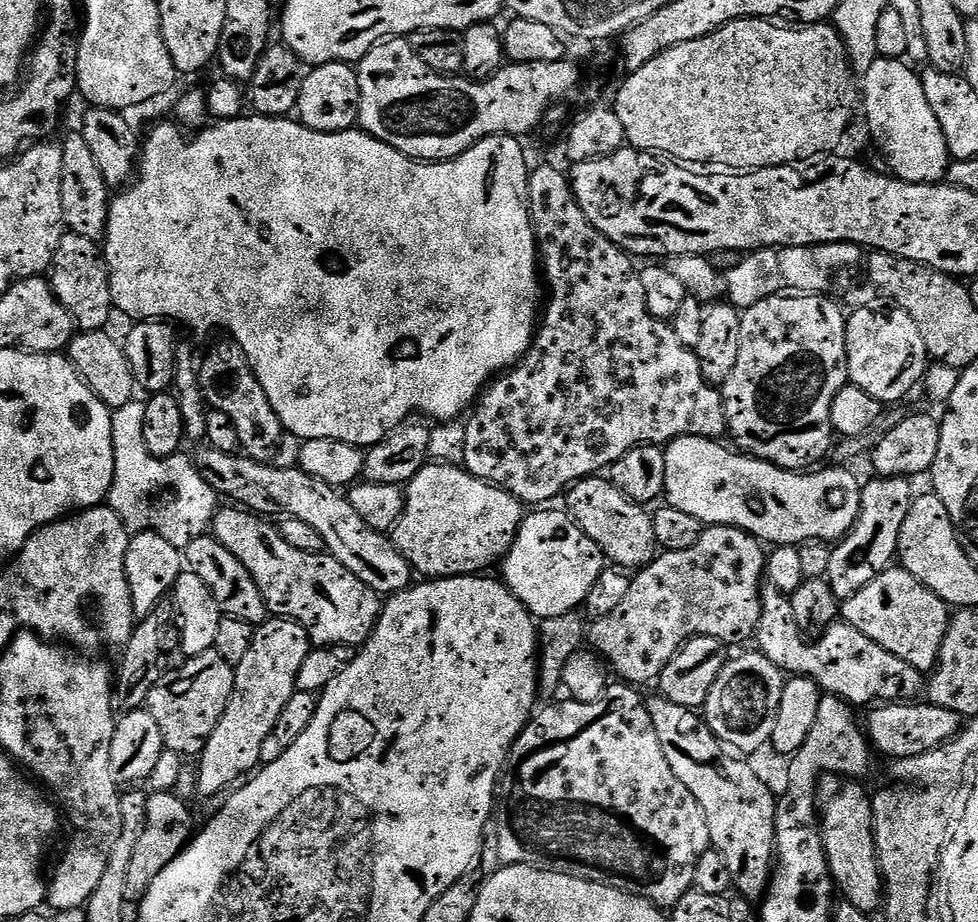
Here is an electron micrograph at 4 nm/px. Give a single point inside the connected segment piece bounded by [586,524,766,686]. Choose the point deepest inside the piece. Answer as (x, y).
(713, 589)

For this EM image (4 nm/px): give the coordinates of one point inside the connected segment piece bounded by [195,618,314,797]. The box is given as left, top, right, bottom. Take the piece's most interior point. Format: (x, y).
(266, 679)

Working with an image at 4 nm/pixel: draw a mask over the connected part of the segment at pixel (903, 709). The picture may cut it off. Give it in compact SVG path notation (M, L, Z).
M931 702L880 704L872 710L868 716L868 724L866 720L866 735L873 749L879 755L881 752L882 755L889 756L889 761L892 762L918 758L918 754L938 750L943 744L949 744L962 731L962 717L954 714L954 710L942 710Z

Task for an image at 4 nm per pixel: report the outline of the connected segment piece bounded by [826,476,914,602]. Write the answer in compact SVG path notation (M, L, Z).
M882 476L872 478L860 489L862 502L860 516L848 535L835 541L830 554L830 570L827 574L830 590L842 602L854 598L858 590L870 586L878 574L893 567L898 556L898 538L902 534L902 522L906 522L906 514L910 514L910 506L914 499L913 481L902 476Z

